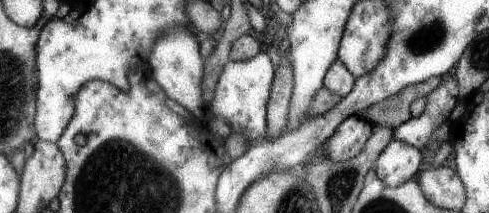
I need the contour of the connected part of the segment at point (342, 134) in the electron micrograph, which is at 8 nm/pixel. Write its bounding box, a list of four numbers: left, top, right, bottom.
[324,115,372,162]

